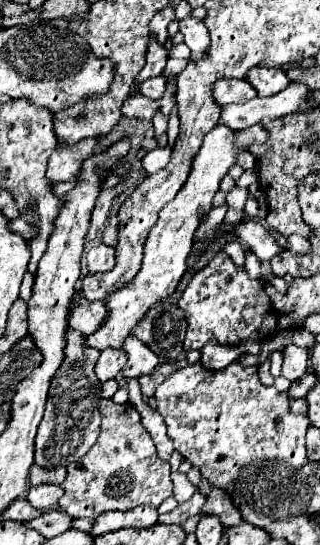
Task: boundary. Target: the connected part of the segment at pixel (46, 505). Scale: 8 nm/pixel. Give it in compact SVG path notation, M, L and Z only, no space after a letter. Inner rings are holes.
M38 485L38 487L30 487L28 491L28 501L40 509L40 511L46 511L46 509L52 509L56 507L58 499L64 495L64 489L58 487L58 485Z

